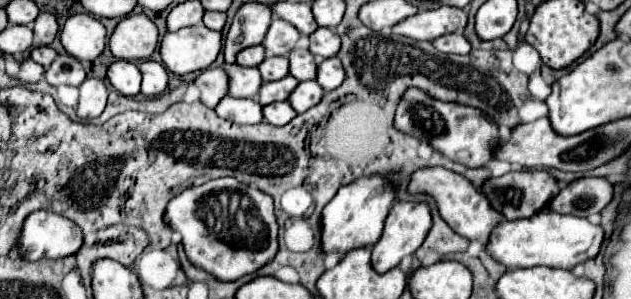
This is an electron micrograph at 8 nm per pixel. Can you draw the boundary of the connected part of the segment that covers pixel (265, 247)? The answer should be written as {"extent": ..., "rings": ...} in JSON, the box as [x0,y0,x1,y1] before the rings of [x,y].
{"extent":[166,177,278,281],"rings":[[[220,177],[198,187],[188,187],[166,207],[168,225],[182,235],[190,263],[218,281],[236,281],[268,263],[278,251],[278,225],[272,197],[240,183]]]}

